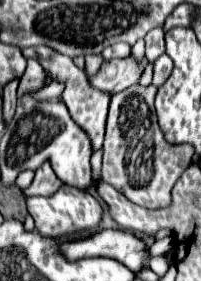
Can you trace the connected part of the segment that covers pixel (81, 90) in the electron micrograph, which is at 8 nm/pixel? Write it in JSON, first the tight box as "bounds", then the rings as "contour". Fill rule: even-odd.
{"bounds":[22,46,110,152],"contour":[[[48,46],[26,48],[26,50],[22,50],[22,54],[24,54],[26,58],[36,58],[36,60],[42,64],[42,68],[46,68],[46,70],[52,74],[54,80],[66,84],[64,94],[62,94],[62,100],[64,100],[64,104],[66,104],[66,108],[68,108],[72,120],[74,120],[82,130],[86,130],[86,134],[88,134],[88,138],[90,138],[90,144],[92,144],[92,152],[100,150],[100,148],[102,148],[102,142],[104,142],[104,128],[106,128],[106,114],[108,114],[110,94],[102,94],[100,90],[92,88],[84,70],[76,68],[70,58],[66,58],[64,54],[58,54],[56,50],[50,50]]]}

